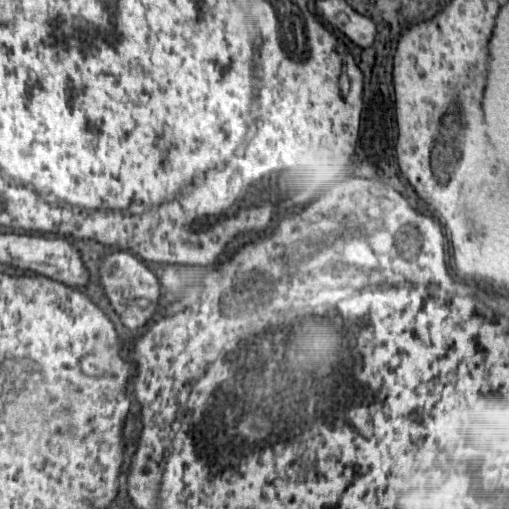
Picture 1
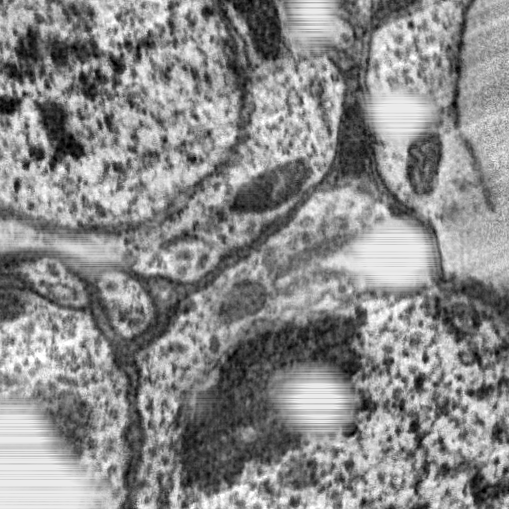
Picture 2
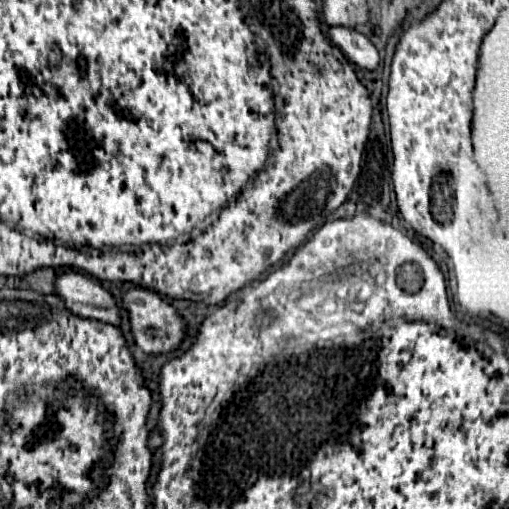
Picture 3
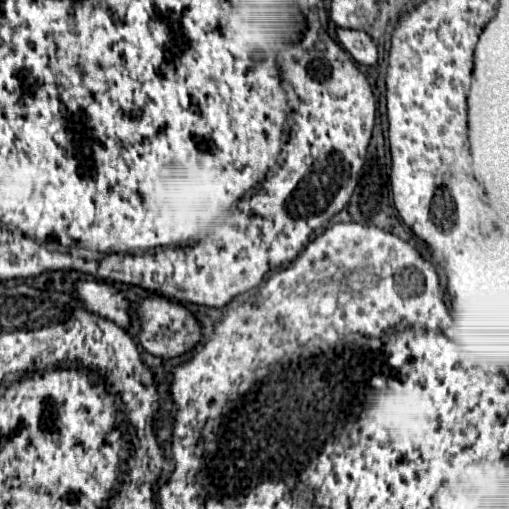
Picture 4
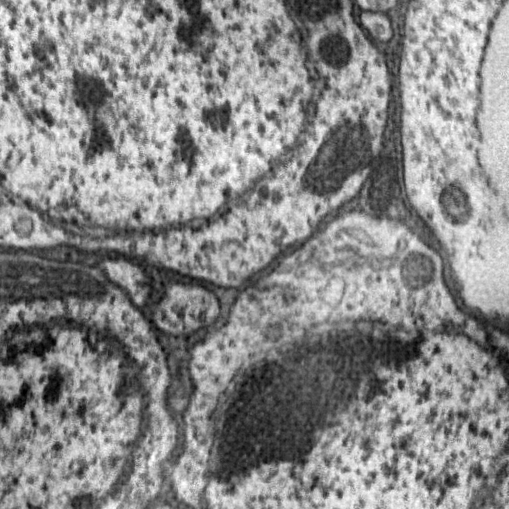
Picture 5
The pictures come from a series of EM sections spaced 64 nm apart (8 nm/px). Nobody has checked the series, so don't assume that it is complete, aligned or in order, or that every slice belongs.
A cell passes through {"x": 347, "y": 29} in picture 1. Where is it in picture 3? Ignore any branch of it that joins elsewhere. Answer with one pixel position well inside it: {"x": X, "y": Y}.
{"x": 355, "y": 45}

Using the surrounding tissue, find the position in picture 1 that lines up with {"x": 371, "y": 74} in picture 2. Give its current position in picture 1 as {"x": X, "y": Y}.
{"x": 396, "y": 72}

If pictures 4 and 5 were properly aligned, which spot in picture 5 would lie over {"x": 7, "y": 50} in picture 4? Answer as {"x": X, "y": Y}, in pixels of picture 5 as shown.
{"x": 24, "y": 20}

